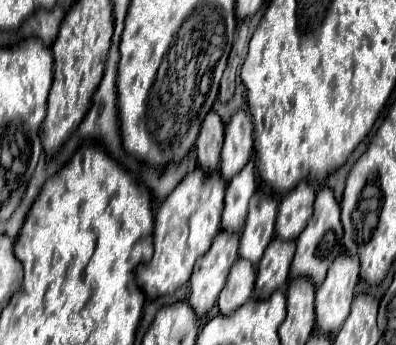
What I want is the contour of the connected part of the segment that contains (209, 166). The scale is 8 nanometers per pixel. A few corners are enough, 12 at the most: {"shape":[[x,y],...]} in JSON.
{"shape":[[212,110],[202,122],[196,154],[204,172],[216,172],[224,124]]}

